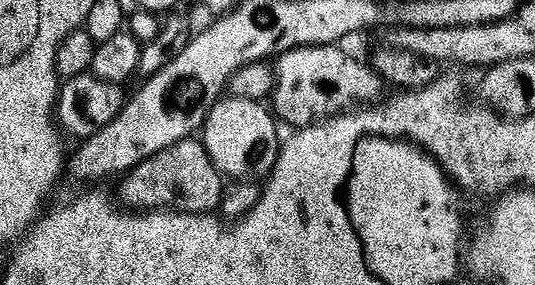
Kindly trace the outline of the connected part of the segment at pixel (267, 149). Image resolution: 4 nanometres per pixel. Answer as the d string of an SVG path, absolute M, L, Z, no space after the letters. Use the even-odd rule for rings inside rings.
M226 96L210 111L203 126L203 140L215 167L226 178L265 179L273 172L283 141L277 138L274 114L265 108L259 101Z

